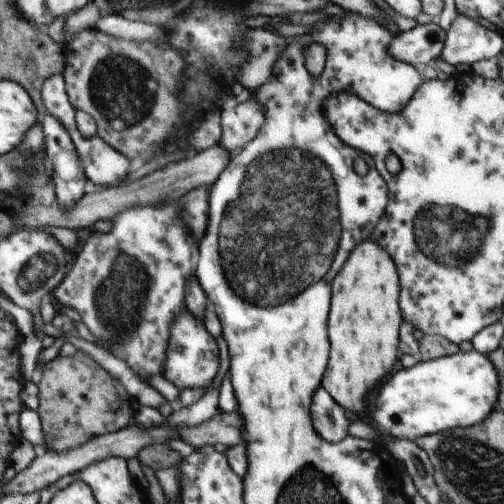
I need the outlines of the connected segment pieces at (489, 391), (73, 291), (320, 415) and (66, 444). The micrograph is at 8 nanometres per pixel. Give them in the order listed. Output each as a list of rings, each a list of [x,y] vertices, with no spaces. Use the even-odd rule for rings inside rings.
[[[476,349],[434,360],[420,360],[416,365],[398,370],[378,390],[376,408],[367,410],[372,425],[394,439],[414,441],[424,435],[471,428],[494,411],[498,402],[500,380],[488,355]]]
[[[170,206],[130,208],[114,220],[110,234],[91,230],[74,254],[69,273],[52,292],[56,306],[72,308],[82,316],[88,330],[100,340],[98,344],[121,358],[142,380],[160,375],[170,336],[170,324],[184,310],[186,278],[192,276],[192,238],[180,222],[178,210]]]
[[[318,388],[314,398],[318,398],[318,402],[312,404],[312,420],[318,434],[328,438],[328,442],[342,440],[348,435],[346,412],[332,400],[332,396],[324,388]]]
[[[78,350],[72,356],[64,357],[59,354],[43,369],[39,383],[39,407],[37,413],[41,418],[45,444],[48,450],[61,453],[78,448],[94,437],[113,433],[134,422],[140,404],[136,397],[130,395],[118,379],[100,367],[90,355]]]

